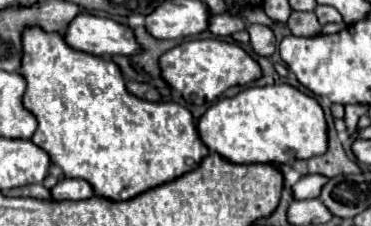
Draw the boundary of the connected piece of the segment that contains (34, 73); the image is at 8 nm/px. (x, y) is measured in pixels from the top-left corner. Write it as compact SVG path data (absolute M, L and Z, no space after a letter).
M29 27L23 33L23 65L21 75L27 81L23 105L37 117L37 131L31 141L47 151L51 163L59 165L65 177L77 177L91 183L97 197L109 201L127 201L139 193L173 181L191 169L197 169L209 149L197 133L193 115L177 103L151 103L137 99L125 89L123 75L111 59L95 57L71 49L61 33L47 35L39 27Z

